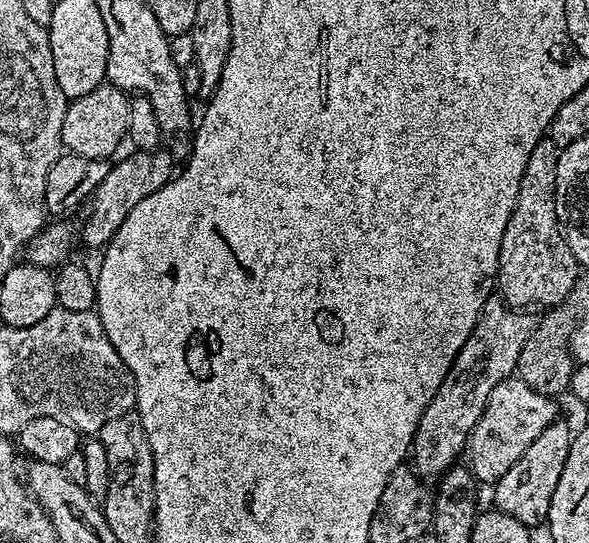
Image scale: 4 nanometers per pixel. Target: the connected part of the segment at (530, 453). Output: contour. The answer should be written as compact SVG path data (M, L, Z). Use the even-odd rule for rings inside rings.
M556 418L525 450L513 466L493 485L494 507L498 511L517 518L517 522L528 526L542 525L549 514L549 502L553 502L553 490L557 490L557 478L565 470L565 458L569 458L573 428Z

